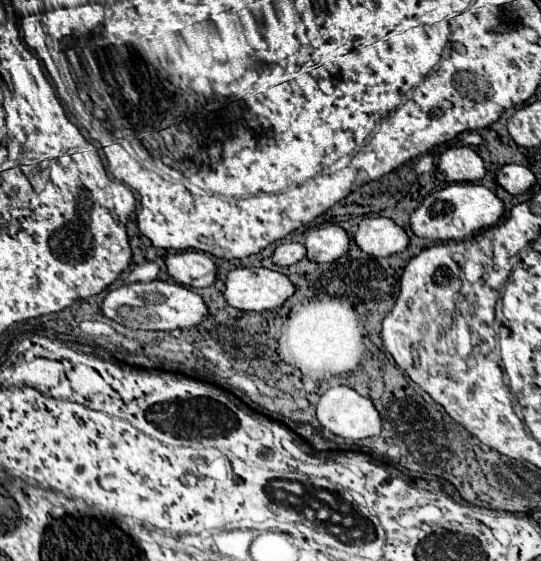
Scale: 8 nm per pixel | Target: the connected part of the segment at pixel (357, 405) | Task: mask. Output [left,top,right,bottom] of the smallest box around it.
[317,385,381,441]

